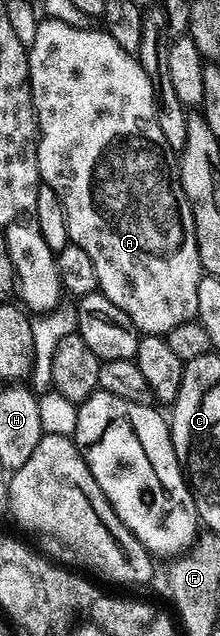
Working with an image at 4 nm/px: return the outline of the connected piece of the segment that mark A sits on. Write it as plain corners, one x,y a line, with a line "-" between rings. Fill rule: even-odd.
42,17
41,23
33,30
33,43
27,46
29,55
29,81
27,83
33,101
33,115
37,117
37,159
39,172
44,185
59,196
59,204
63,204
63,212
67,216
67,232
69,241
74,246
83,248
87,256
91,256
91,264
95,264
97,290
115,304
115,308
123,308
127,316
137,325
142,335
159,334
168,336
171,328
184,322
196,319
199,308
199,280
203,277
199,248
195,244
195,220
193,209
183,192
181,171
179,169
179,154
167,144
163,131
157,119
157,99
154,98
152,82
148,79
138,59
128,54
104,28
75,28
71,24
63,24
63,20

